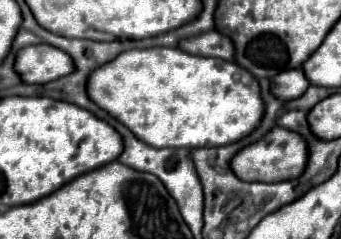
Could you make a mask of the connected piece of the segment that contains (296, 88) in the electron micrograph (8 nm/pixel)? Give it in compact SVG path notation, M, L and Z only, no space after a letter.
M302 69L294 71L282 71L274 79L270 79L270 91L280 101L292 101L300 97L308 87L308 81L302 73Z

